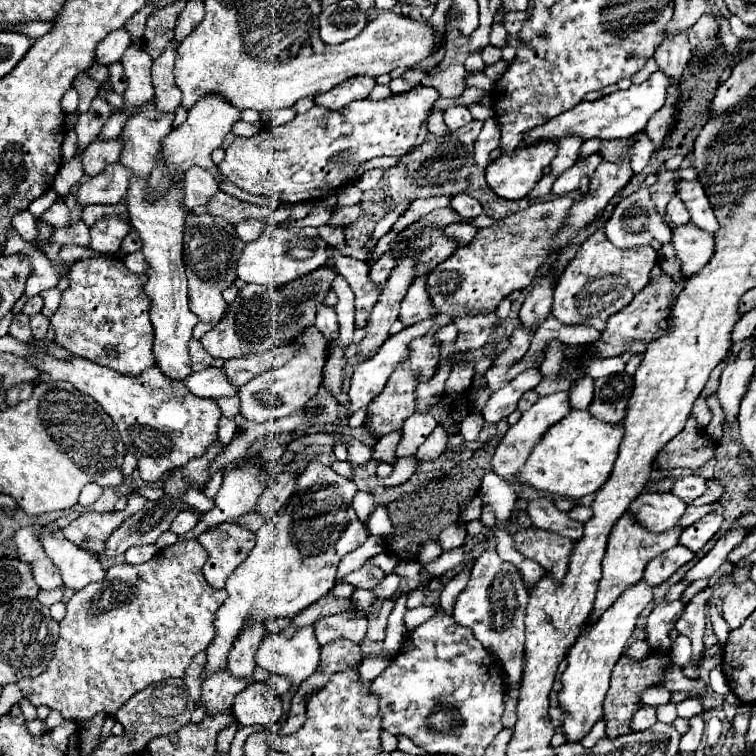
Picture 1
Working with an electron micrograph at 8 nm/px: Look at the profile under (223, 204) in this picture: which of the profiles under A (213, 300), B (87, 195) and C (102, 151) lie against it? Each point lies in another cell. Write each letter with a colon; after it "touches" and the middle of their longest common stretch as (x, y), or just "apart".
A: touches (222, 220)
B: apart
C: apart

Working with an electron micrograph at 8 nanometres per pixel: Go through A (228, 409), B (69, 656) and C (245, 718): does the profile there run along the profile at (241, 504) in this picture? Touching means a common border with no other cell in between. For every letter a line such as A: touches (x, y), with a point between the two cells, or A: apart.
A: apart
B: touches (187, 540)
C: apart

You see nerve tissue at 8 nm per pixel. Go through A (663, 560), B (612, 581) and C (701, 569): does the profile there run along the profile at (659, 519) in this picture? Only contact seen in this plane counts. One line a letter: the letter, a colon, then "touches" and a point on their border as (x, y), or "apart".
A: apart
B: touches (645, 526)
C: apart

